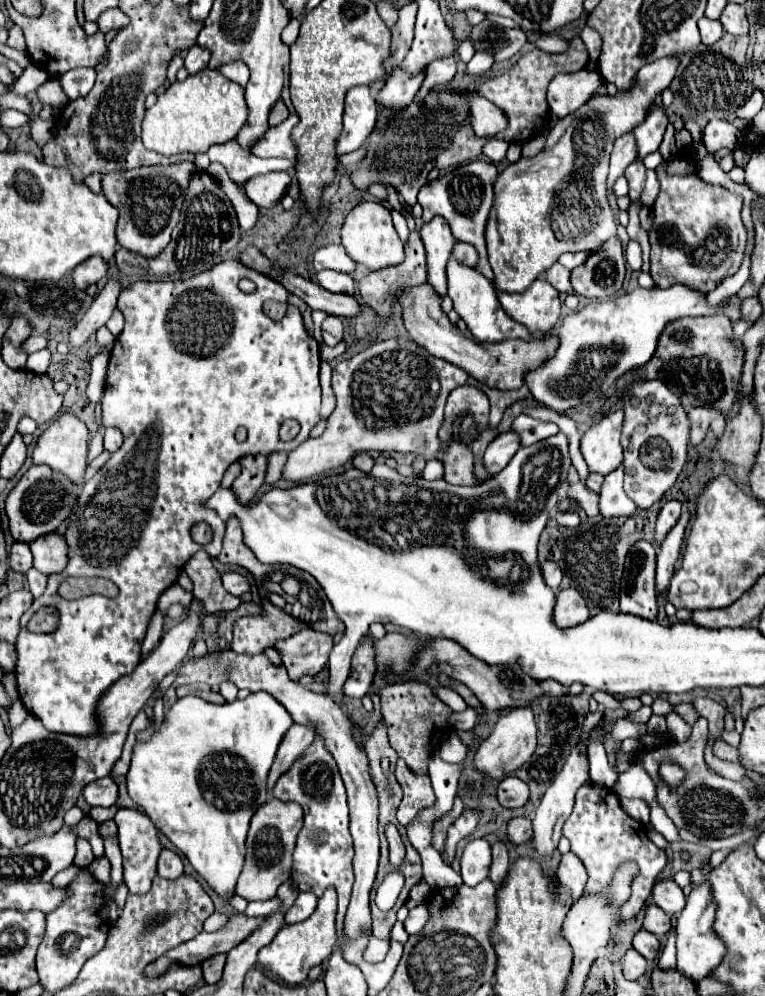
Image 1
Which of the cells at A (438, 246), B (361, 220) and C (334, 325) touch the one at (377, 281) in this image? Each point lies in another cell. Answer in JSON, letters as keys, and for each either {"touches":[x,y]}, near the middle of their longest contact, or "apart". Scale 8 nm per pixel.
{"A":{"touches":[425,256]},"B":{"touches":[391,265]},"C":"apart"}

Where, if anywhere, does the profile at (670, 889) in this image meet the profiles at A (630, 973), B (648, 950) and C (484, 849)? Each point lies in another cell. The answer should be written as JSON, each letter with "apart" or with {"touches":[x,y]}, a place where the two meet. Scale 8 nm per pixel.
{"A":"apart","B":"apart","C":"apart"}

